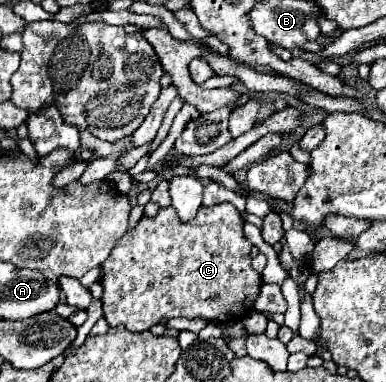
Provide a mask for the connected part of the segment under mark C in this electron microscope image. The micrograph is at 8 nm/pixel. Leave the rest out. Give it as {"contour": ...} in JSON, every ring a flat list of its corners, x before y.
{"contour":[[230,203,200,207,190,223,182,223,174,207,160,209,154,219,142,217,138,225,114,245,110,257,100,265,104,319,110,327,124,325,128,331,146,331,160,323,160,319,172,317,206,319,214,323,244,319,246,313,254,309,254,301,260,295,262,275,252,269,252,243,244,237,242,225,244,219,240,219,240,213]]}

